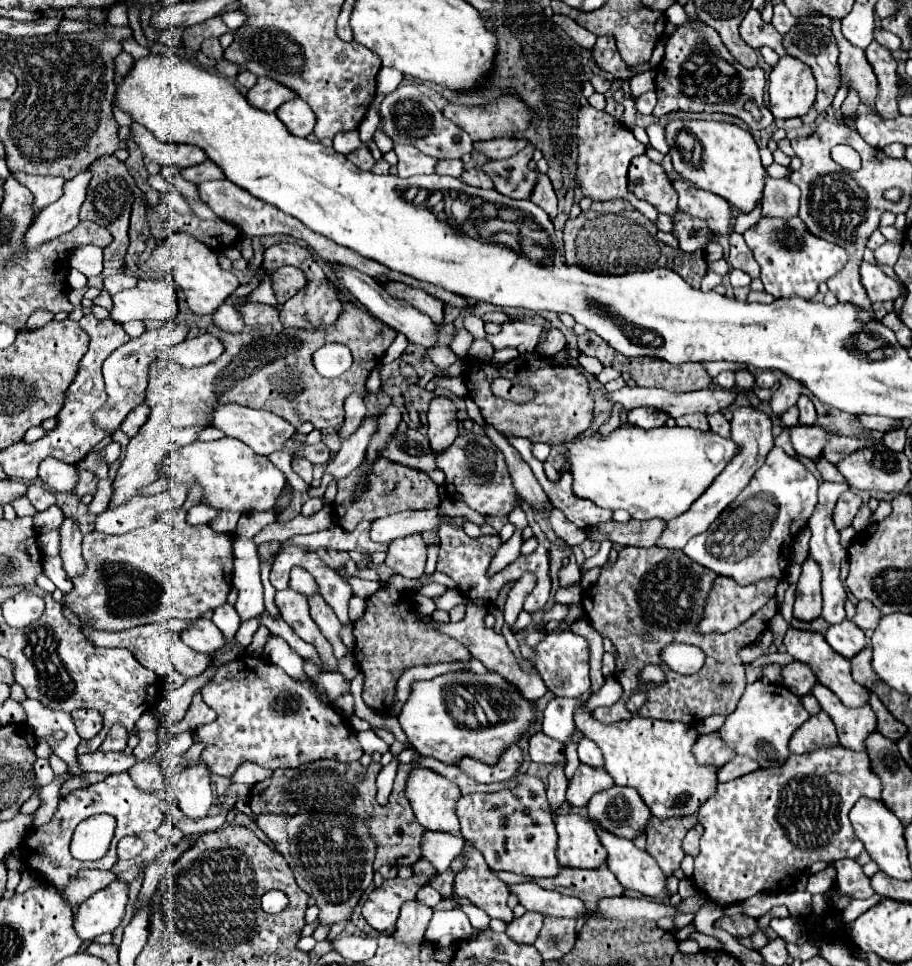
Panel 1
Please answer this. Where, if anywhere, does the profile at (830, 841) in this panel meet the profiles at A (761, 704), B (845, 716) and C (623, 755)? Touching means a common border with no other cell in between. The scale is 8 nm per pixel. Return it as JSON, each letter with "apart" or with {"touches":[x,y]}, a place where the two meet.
{"A":{"touches":[777,765]},"B":{"touches":[851,750]},"C":{"touches":[707,799]}}

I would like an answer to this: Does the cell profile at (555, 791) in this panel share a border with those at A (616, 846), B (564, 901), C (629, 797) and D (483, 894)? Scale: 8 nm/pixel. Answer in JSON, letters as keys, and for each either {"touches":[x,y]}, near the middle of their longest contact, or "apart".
{"A":"apart","B":"apart","C":"apart","D":"apart"}

